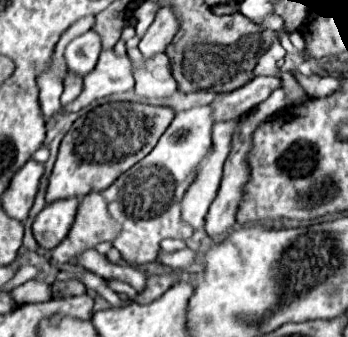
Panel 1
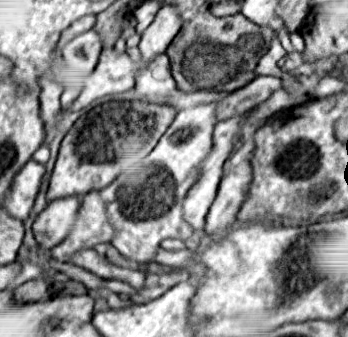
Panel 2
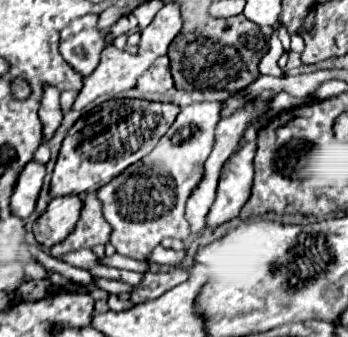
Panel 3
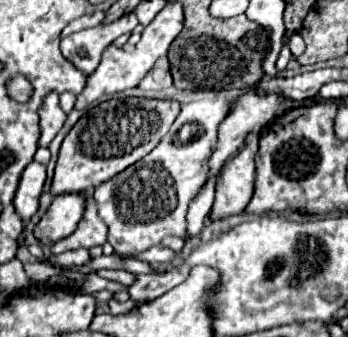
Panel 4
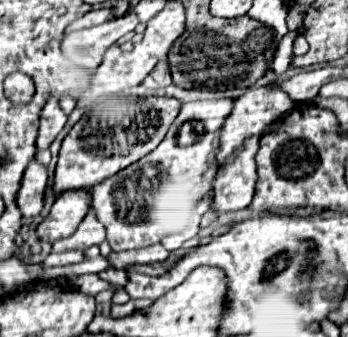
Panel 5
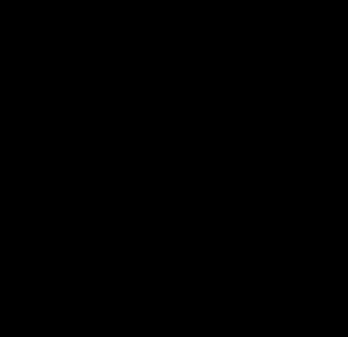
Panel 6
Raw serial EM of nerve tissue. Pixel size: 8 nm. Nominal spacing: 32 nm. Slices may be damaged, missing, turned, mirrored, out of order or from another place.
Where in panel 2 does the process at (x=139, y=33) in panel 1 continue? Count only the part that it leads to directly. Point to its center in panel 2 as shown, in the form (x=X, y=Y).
(x=145, y=14)

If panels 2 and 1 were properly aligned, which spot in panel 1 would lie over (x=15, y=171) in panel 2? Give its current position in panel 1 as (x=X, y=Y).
(x=15, y=171)

